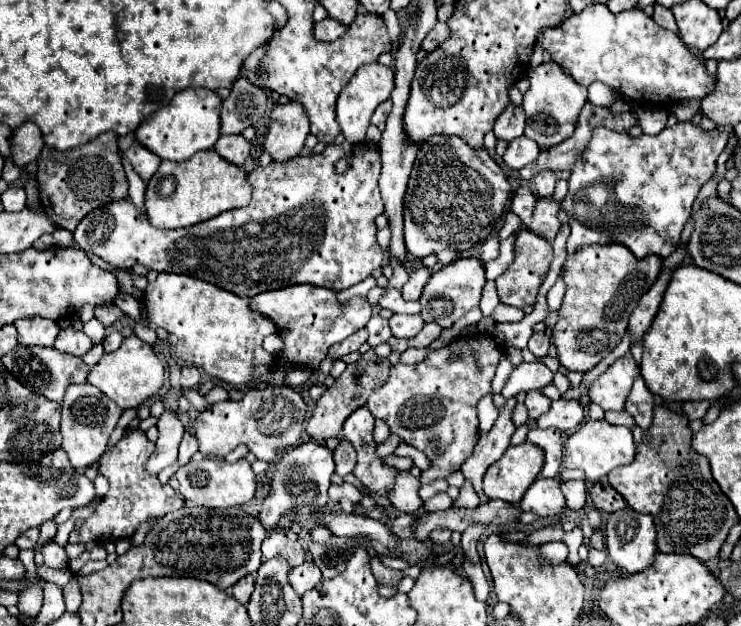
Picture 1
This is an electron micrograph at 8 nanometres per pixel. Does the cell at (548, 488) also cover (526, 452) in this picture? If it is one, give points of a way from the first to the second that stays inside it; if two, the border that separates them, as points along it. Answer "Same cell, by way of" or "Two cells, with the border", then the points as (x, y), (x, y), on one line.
Two cells, with the border (518, 505), (527, 489), (540, 476)

